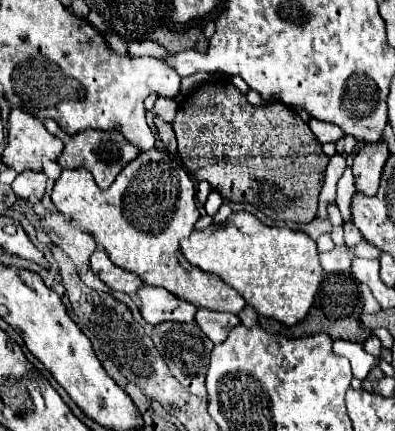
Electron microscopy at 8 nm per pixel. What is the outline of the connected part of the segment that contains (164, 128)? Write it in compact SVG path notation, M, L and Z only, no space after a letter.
M155 115L155 127L157 127L157 131L159 131L159 137L161 137L161 141L163 141L165 149L167 149L167 151L177 151L175 133L173 133L171 125L169 125L167 121L161 121L161 117L157 117L157 115Z

